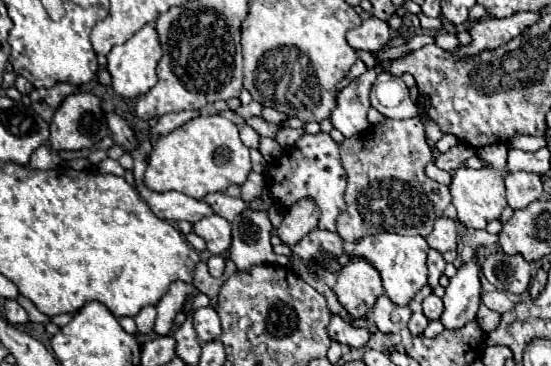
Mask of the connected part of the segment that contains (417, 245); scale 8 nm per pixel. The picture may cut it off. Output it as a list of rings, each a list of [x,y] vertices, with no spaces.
[[[381,232],[373,236],[365,236],[357,240],[355,250],[351,254],[341,254],[341,256],[359,256],[369,260],[383,282],[383,290],[389,296],[389,300],[397,306],[407,306],[411,298],[427,284],[427,252],[429,244],[425,242],[423,236],[401,236],[393,232]]]

